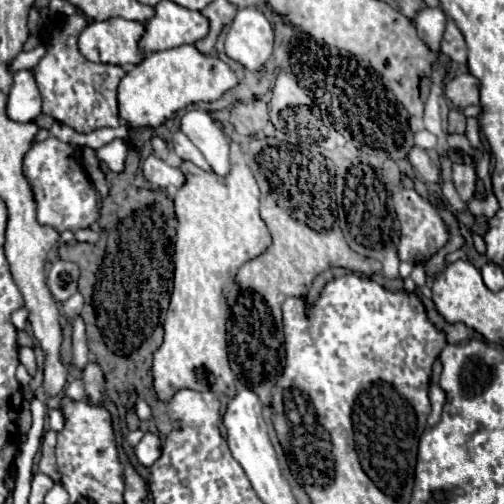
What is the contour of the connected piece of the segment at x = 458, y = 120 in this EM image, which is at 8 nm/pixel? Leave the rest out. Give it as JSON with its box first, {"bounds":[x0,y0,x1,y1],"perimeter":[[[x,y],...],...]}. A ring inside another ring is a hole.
{"bounds":[448,110,466,132],"perimeter":[[[452,110],[450,112],[450,126],[448,126],[448,132],[464,132],[464,126],[466,126],[466,118],[462,112],[458,110]]]}

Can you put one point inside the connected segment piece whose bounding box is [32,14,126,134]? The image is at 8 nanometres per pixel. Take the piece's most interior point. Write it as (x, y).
(83, 95)

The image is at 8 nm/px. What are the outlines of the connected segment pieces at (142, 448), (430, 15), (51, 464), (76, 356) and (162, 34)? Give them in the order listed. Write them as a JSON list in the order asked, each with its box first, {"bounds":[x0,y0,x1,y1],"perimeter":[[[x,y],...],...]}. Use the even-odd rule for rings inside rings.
[{"bounds":[134,432,160,468],"perimeter":[[[146,432],[140,444],[134,448],[134,454],[142,466],[150,468],[160,458],[160,438],[152,432]]]},{"bounds":[414,6,446,48],"perimeter":[[[424,6],[424,8],[418,10],[418,16],[416,16],[414,24],[416,24],[416,30],[418,30],[420,38],[428,46],[438,48],[440,38],[442,38],[442,30],[446,26],[446,14],[440,8]]]},{"bounds":[39,432,60,483],"perimeter":[[[46,432],[44,440],[42,440],[42,460],[40,460],[39,472],[50,476],[55,483],[60,482],[60,473],[56,465],[55,458],[56,434],[54,432]]]},{"bounds":[72,316,88,370],"perimeter":[[[80,316],[72,322],[74,324],[74,332],[72,332],[72,364],[78,370],[84,370],[84,366],[88,364],[88,344],[86,344],[86,334],[84,334],[84,322],[80,320]]]},{"bounds":[140,2,210,54],"perimeter":[[[160,2],[156,6],[154,18],[150,18],[146,24],[146,34],[142,36],[140,50],[142,54],[150,54],[150,52],[160,52],[160,50],[170,50],[182,44],[196,44],[198,40],[206,38],[208,32],[210,32],[210,22],[202,12],[188,10],[174,2]]]}]

